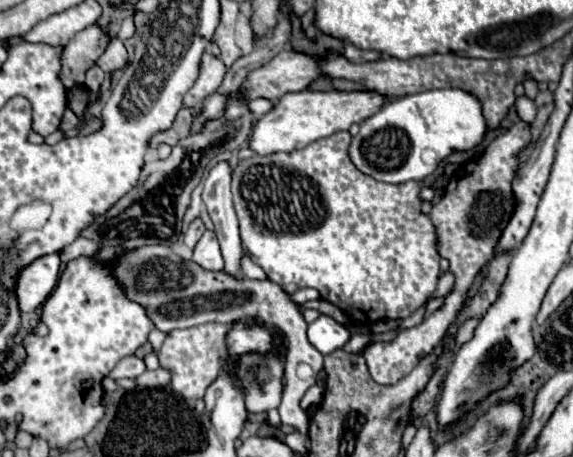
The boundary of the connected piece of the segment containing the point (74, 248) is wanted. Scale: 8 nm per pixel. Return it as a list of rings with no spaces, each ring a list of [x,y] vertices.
[[[79,237],[79,239],[75,239],[69,247],[61,249],[61,251],[59,251],[59,257],[61,257],[63,263],[67,263],[67,261],[79,257],[79,255],[91,255],[93,251],[97,251],[97,247],[99,247],[99,245],[93,243],[91,239],[83,239],[83,237]]]

